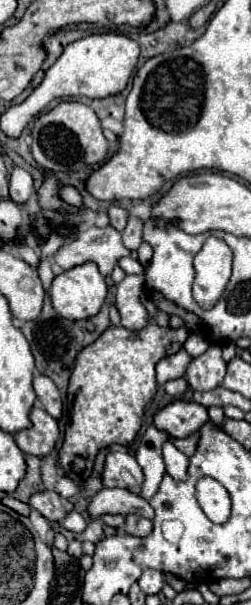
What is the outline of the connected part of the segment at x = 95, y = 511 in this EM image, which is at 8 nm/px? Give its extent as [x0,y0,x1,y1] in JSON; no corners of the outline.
[87,489,153,519]

